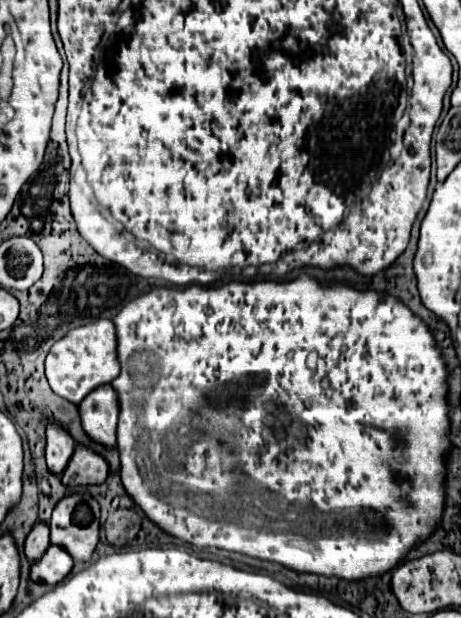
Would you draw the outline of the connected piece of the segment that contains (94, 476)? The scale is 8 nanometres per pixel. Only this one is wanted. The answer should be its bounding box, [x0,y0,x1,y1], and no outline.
[61,444,109,488]

